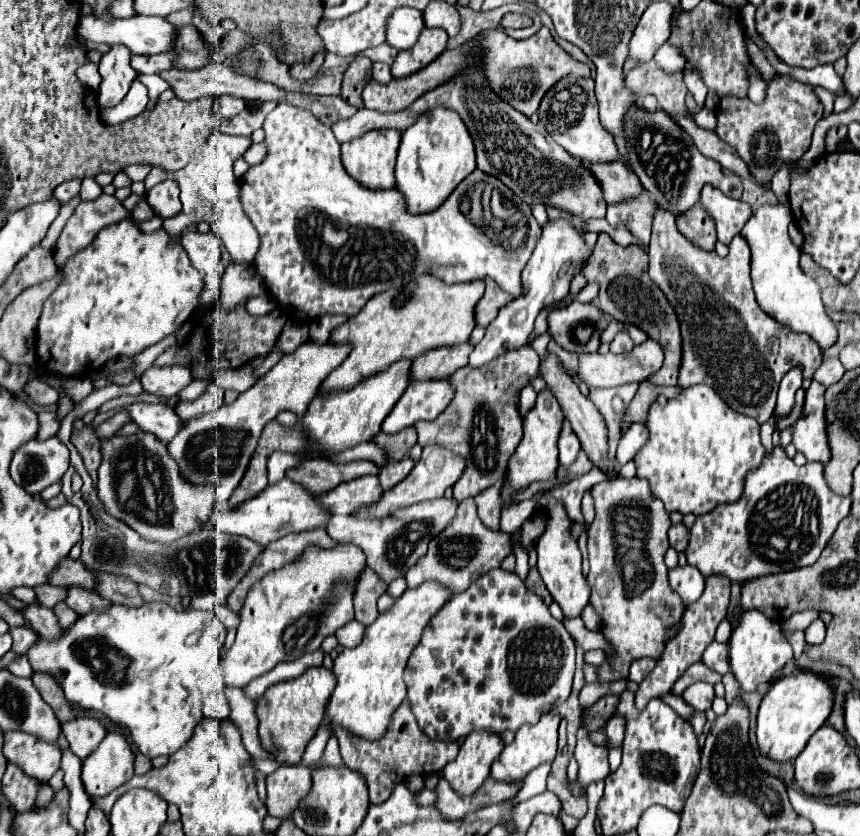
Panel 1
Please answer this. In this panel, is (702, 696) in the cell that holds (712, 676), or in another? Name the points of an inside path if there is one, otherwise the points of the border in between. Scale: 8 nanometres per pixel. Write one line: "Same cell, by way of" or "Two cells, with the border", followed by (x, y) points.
Two cells, with the border (682, 695), (682, 693), (689, 686), (692, 686), (697, 682), (708, 682), (709, 684), (713, 685)

